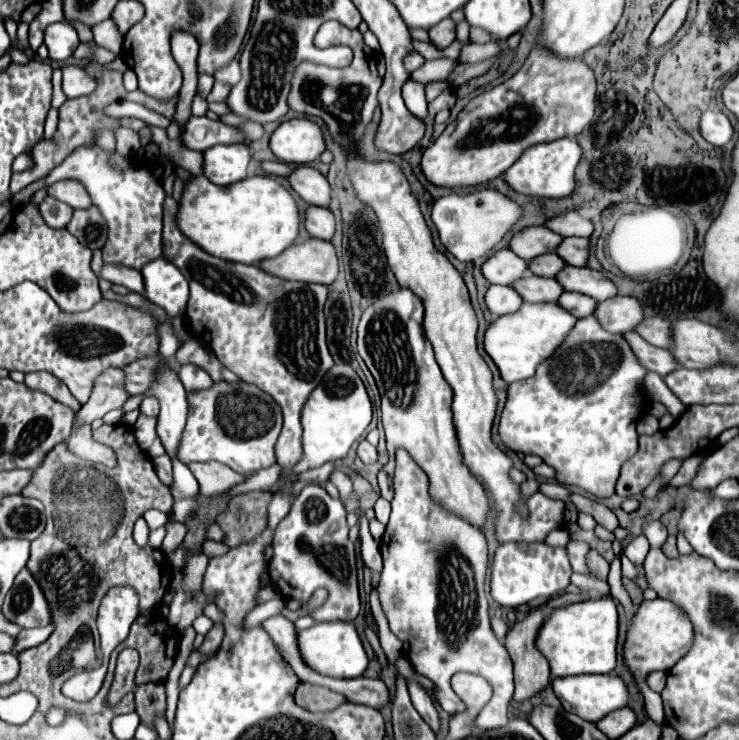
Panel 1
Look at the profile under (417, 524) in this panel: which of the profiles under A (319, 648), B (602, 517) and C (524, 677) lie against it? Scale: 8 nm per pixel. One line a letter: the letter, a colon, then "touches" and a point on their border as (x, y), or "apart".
A: apart
B: apart
C: touches (512, 667)

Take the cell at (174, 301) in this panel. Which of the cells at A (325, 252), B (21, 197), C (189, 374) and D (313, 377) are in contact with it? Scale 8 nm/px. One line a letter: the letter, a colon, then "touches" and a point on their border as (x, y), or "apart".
A: apart
B: touches (151, 261)
C: apart
D: touches (183, 277)

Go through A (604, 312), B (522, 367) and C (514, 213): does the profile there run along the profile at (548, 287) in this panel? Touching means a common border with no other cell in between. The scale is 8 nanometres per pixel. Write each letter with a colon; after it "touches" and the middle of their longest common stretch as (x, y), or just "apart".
A: apart
B: touches (541, 302)
C: apart

